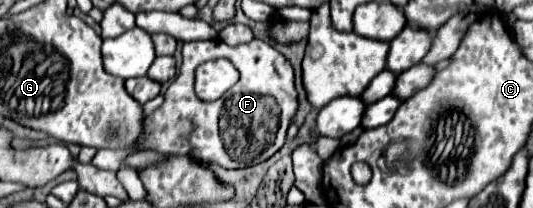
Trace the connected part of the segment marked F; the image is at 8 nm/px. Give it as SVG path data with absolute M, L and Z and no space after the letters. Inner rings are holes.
M253 38L251 42L239 46L227 46L221 40L185 42L181 54L183 62L179 76L165 90L163 104L145 118L137 142L123 150L97 150L93 166L117 172L127 156L143 150L155 150L161 154L191 154L197 160L213 162L223 168L247 168L265 162L283 146L285 132L297 110L297 92L293 86L293 68L281 52L277 52L267 42ZM213 58L229 58L241 72L241 78L223 98L209 104L195 96L193 76L199 64ZM279 124L285 128L279 130Z

